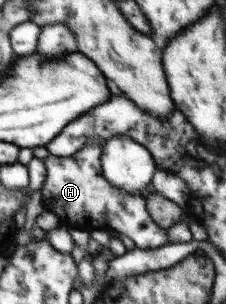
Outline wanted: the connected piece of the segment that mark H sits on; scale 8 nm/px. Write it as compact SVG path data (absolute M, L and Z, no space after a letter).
M93 141L87 146L82 147L79 152L73 154L73 157L47 156L43 159L47 168L47 176L41 188L42 202L44 209L54 213L60 220L61 225L78 229L79 231L91 232L94 229L99 231L117 232L127 236L135 242L135 246L141 250L159 249L160 247L170 245L170 238L165 230L155 223L147 211L147 200L145 196L131 195L123 193L117 187L113 187L104 175L103 163L103 143Z

